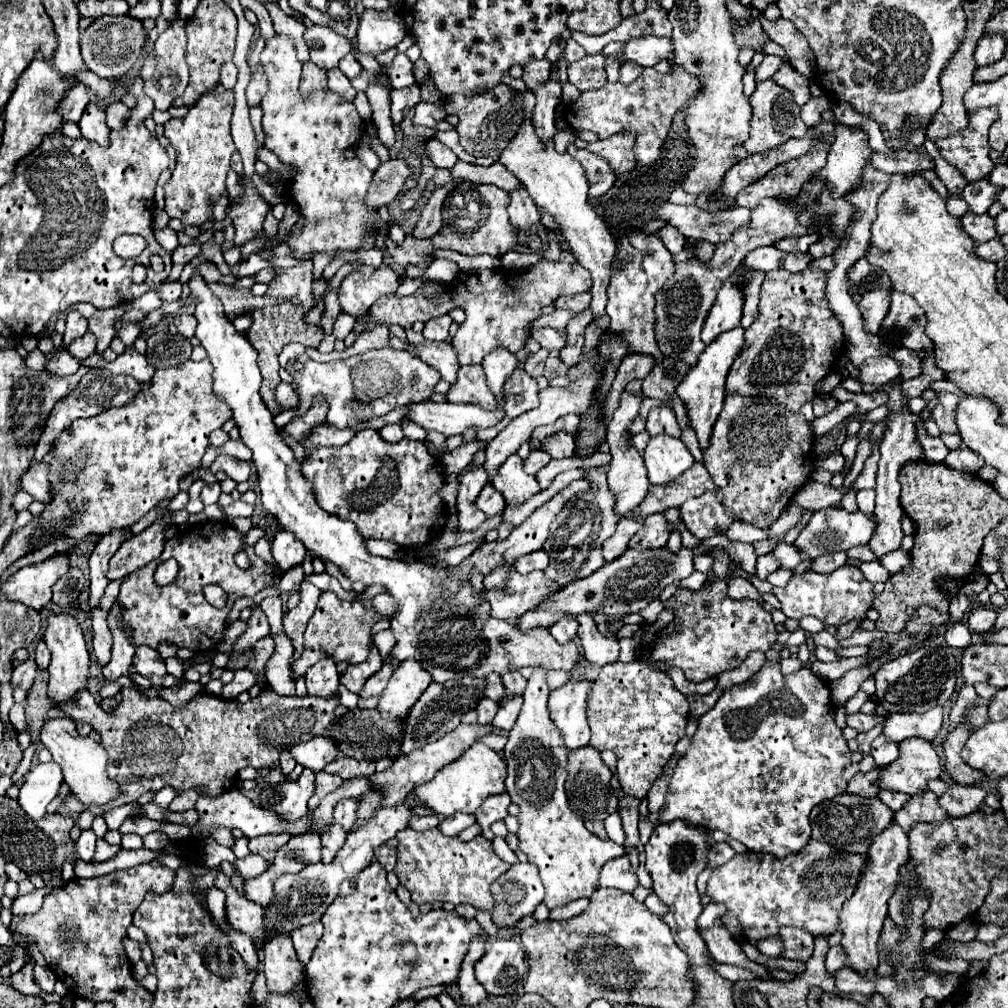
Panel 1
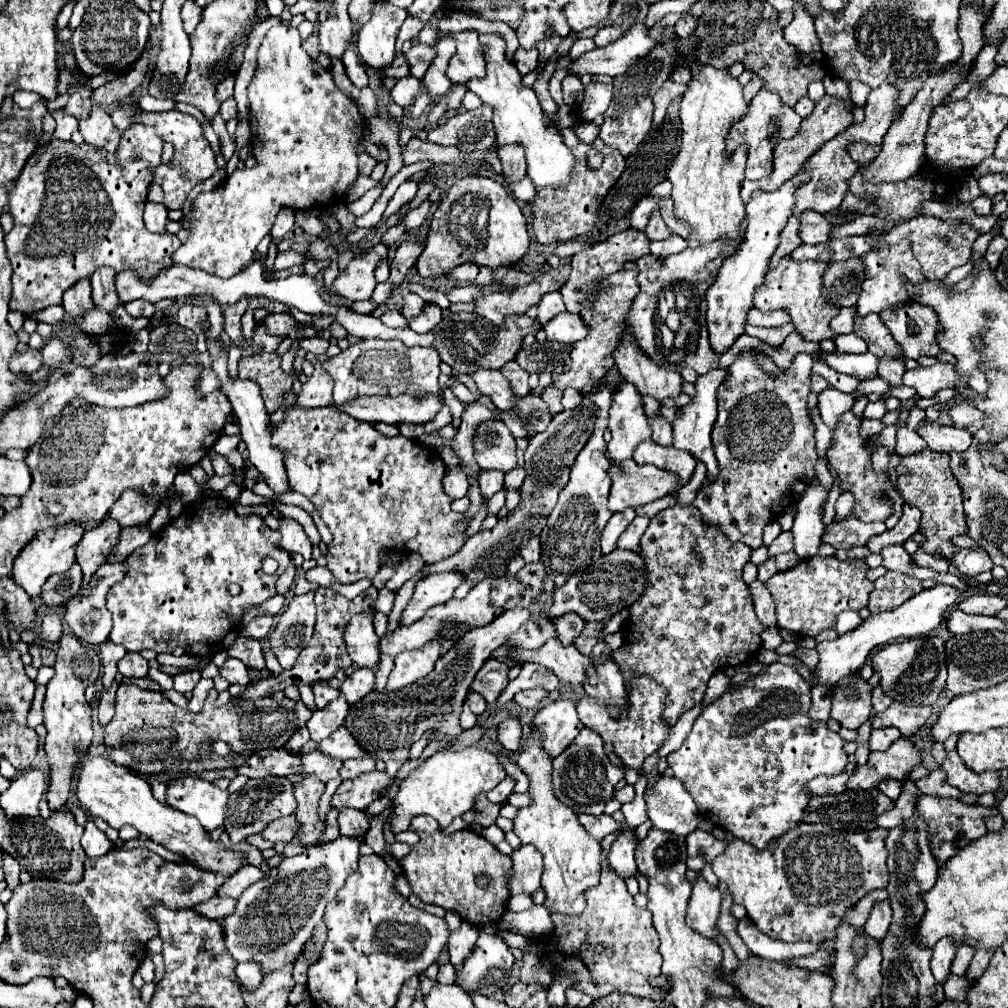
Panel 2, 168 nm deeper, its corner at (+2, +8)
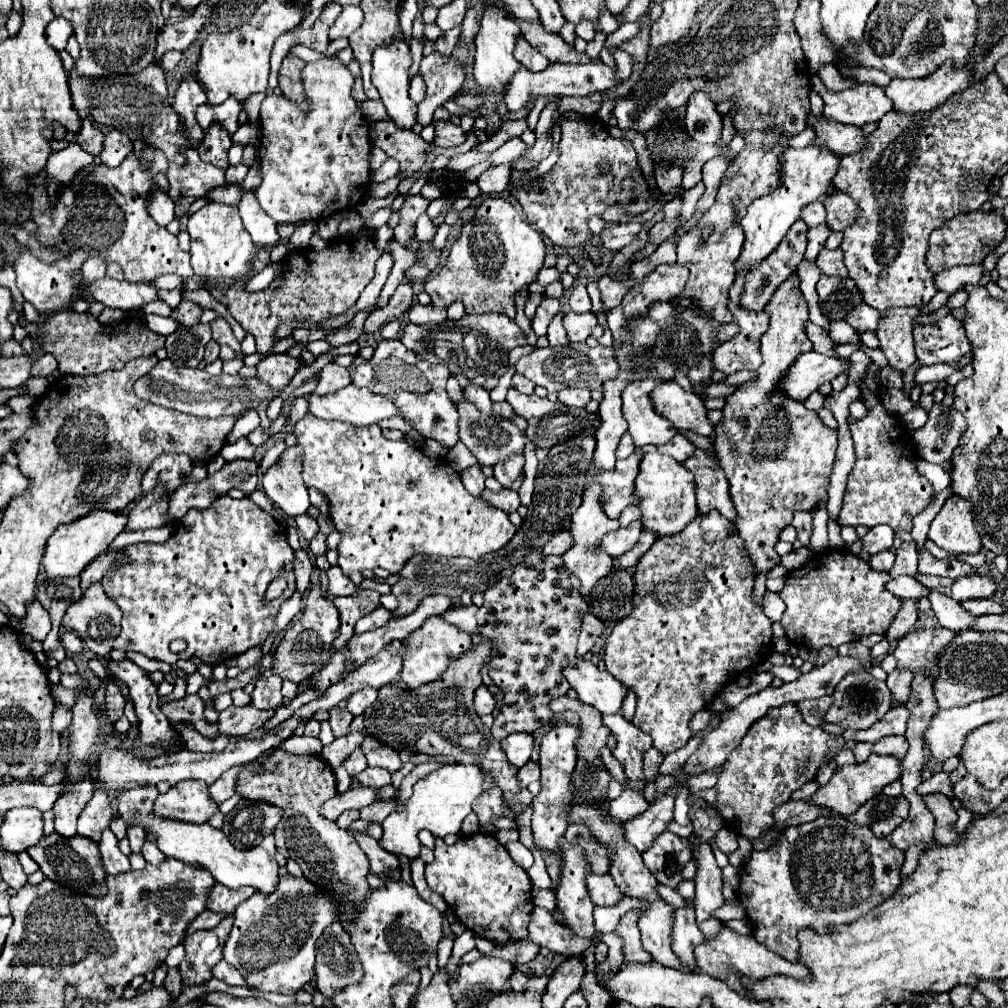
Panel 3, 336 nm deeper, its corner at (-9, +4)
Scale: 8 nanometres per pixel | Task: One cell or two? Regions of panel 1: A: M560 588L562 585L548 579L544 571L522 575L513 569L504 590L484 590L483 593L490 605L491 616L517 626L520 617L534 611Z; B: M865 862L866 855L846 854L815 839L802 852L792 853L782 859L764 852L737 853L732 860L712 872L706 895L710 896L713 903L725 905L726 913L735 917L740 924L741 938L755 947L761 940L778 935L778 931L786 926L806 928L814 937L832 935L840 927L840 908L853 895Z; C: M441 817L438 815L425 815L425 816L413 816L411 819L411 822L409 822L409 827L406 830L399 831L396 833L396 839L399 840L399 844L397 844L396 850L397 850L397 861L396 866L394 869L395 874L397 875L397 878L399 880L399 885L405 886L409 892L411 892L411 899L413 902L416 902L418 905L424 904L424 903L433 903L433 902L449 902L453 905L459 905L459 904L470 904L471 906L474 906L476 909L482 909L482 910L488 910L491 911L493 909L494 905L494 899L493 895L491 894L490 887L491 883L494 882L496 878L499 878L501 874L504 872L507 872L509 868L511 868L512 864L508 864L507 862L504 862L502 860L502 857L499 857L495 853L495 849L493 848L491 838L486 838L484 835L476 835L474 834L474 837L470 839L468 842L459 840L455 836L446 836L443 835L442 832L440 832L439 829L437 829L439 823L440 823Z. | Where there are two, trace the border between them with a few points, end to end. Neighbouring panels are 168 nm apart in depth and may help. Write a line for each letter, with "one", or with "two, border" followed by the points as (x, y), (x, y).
A: one
B: one
C: two, border (408, 828), (416, 831), (436, 829)

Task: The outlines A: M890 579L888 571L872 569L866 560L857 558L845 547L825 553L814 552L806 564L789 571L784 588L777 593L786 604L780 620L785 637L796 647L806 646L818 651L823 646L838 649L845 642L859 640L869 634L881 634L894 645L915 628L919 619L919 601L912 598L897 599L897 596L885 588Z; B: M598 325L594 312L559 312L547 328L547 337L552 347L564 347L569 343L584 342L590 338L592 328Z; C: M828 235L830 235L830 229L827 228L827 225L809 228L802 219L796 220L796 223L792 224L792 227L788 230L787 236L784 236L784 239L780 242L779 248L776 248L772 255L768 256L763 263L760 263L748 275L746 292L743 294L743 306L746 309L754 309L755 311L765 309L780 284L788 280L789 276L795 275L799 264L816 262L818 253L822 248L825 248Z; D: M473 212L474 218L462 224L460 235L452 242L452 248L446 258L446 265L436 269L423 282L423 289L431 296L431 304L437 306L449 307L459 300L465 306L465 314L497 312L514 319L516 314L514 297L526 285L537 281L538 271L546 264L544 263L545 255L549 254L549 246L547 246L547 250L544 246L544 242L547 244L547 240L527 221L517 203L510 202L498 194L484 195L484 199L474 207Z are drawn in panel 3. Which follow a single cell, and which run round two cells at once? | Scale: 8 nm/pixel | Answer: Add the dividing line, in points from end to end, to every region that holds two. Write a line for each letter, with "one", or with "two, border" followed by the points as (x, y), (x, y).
A: two, border (899, 598), (899, 606), (888, 624), (885, 635)
B: two, border (565, 314), (561, 321), (569, 342)
C: two, border (809, 228), (807, 230), (807, 240), (803, 255), (804, 261)
D: one

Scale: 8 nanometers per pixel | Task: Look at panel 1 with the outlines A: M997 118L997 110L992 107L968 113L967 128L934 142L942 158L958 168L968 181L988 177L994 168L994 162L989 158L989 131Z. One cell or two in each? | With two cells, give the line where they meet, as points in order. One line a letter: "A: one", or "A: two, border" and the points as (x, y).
A: one

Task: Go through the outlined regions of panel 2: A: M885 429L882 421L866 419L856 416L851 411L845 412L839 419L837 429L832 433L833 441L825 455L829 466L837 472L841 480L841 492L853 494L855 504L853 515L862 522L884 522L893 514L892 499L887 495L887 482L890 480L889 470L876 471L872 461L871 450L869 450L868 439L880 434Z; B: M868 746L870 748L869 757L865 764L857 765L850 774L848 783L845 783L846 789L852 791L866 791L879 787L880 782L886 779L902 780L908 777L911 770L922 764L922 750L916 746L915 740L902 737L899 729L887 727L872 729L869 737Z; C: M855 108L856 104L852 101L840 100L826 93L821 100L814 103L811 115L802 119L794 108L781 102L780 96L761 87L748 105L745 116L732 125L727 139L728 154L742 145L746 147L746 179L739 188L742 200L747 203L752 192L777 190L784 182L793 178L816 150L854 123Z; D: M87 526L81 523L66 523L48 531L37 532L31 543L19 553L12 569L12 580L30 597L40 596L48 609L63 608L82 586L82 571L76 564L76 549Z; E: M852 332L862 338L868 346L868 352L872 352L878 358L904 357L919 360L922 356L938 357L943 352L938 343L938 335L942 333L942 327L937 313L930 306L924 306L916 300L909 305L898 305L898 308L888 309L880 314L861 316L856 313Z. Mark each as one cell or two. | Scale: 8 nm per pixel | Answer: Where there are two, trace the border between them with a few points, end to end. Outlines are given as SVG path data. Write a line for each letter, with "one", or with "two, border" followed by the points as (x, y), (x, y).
A: two, border (864, 419), (860, 422), (858, 433), (867, 440)
B: two, border (901, 737), (886, 749), (870, 751)
C: two, border (802, 119), (796, 133), (783, 138), (775, 146), (772, 172), (759, 179), (746, 179)
D: two, border (75, 563), (64, 571), (53, 573), (42, 584), (40, 595)
E: two, border (879, 314), (878, 316), (900, 347), (904, 356)

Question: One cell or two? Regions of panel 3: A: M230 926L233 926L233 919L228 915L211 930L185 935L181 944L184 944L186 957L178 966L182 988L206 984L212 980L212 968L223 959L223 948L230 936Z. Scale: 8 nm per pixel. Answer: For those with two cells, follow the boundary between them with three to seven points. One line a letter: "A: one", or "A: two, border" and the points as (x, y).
A: one

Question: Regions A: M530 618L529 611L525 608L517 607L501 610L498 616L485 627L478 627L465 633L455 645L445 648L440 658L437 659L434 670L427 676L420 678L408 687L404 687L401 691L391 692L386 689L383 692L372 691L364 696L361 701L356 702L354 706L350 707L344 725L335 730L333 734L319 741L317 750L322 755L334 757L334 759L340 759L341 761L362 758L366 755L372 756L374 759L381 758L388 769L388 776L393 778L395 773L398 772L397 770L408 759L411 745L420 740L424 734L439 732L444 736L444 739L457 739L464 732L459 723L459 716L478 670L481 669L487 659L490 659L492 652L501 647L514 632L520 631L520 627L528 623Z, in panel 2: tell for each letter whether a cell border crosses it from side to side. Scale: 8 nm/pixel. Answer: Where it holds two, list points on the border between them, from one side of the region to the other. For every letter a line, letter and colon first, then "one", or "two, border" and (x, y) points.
A: two, border (344, 725), (354, 740), (366, 754)

